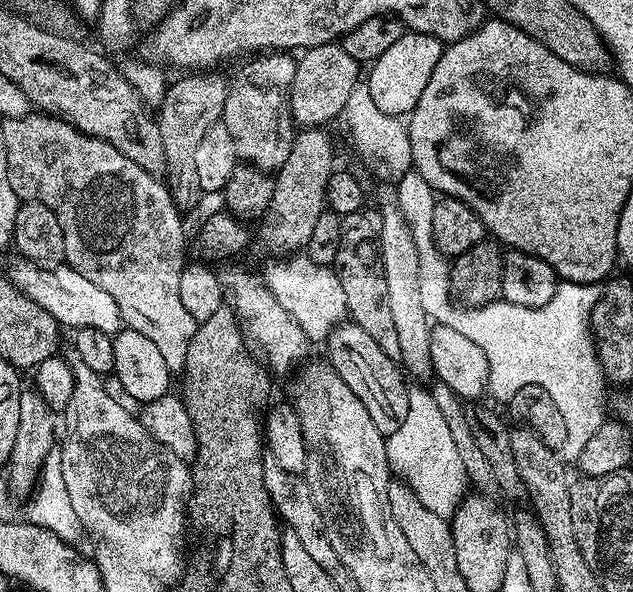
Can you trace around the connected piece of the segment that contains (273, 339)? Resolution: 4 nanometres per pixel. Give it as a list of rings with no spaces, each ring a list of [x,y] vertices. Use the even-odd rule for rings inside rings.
[[[240,268],[221,271],[219,278],[224,285],[227,307],[236,313],[236,321],[240,323],[240,333],[244,336],[247,351],[267,365],[273,373],[288,372],[292,367],[295,369],[305,359],[303,356],[310,347],[308,335],[302,330],[302,326],[298,326],[298,322],[294,322],[290,314],[286,314],[286,310],[282,310],[263,279],[257,273],[255,276],[254,273],[243,272]]]

